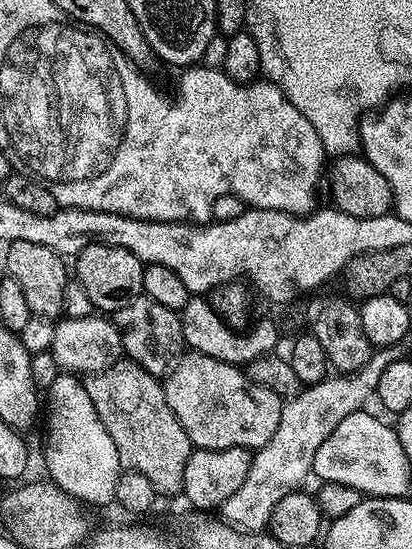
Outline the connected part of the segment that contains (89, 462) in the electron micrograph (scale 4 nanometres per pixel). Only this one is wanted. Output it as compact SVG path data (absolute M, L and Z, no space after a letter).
M62 372L56 377L54 384L50 384L46 398L48 419L44 422L44 466L48 469L47 477L58 488L62 488L62 492L89 507L111 503L122 467L118 460L118 448L114 448L114 440L110 440L110 432L106 432L106 424L102 424L94 408L94 400L90 400L90 392L86 392L83 381L77 375Z

